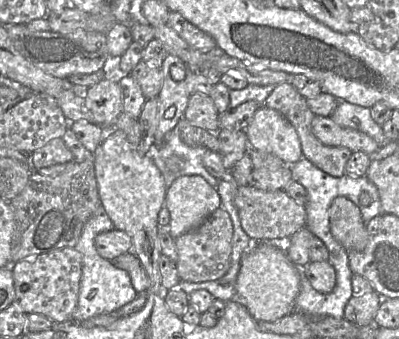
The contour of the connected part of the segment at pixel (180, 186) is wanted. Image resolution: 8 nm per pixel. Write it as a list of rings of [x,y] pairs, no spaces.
[[[185,175],[167,188],[164,206],[170,214],[168,232],[176,239],[199,227],[221,202],[217,190],[202,176]]]

